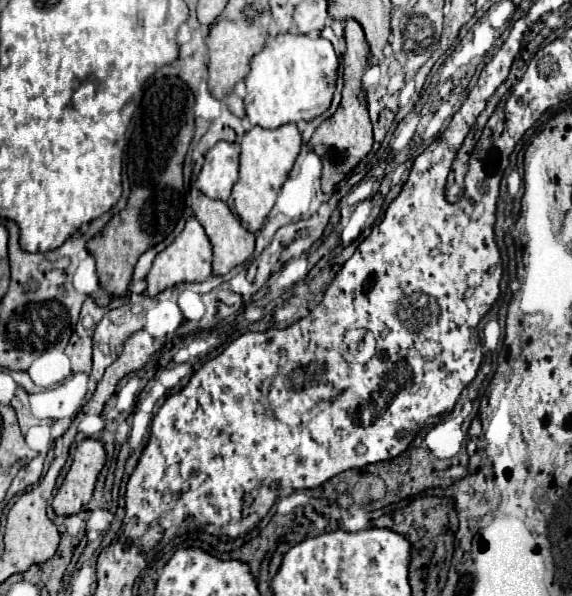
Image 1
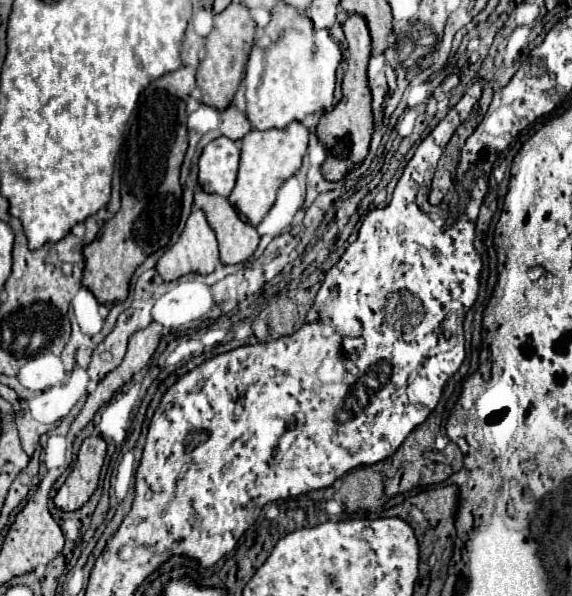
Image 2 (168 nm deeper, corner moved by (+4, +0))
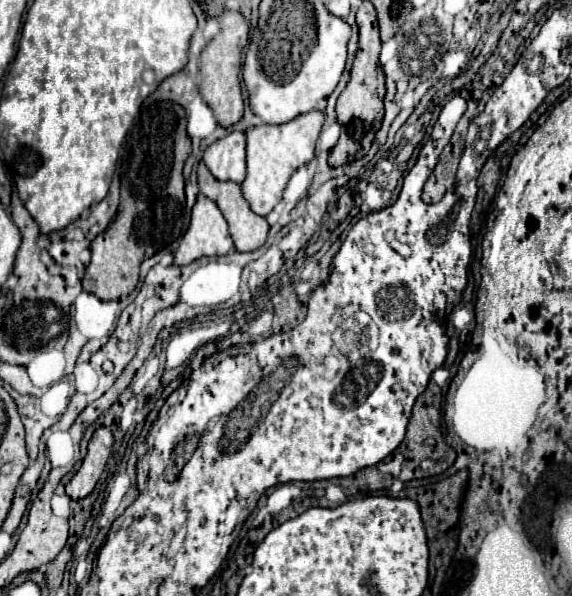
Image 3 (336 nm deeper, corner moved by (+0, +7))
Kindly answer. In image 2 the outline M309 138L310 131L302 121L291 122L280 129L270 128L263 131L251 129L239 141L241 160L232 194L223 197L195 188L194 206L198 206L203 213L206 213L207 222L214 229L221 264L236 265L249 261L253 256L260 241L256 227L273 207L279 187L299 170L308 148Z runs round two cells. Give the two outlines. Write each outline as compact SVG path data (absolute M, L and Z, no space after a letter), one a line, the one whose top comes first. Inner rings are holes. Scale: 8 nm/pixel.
M295 121L280 129L270 128L263 131L251 129L239 141L241 146L239 171L235 188L228 196L228 200L248 224L257 227L264 220L277 199L279 187L299 170L308 148L309 138L308 127L302 121Z
M197 187L194 190L194 206L198 206L199 209L203 210L203 213L206 213L207 222L214 229L218 241L221 264L236 265L250 260L255 250L257 250L260 235L257 234L256 227L248 224L237 213L237 210L230 204L228 197L223 197L219 194L209 194Z

